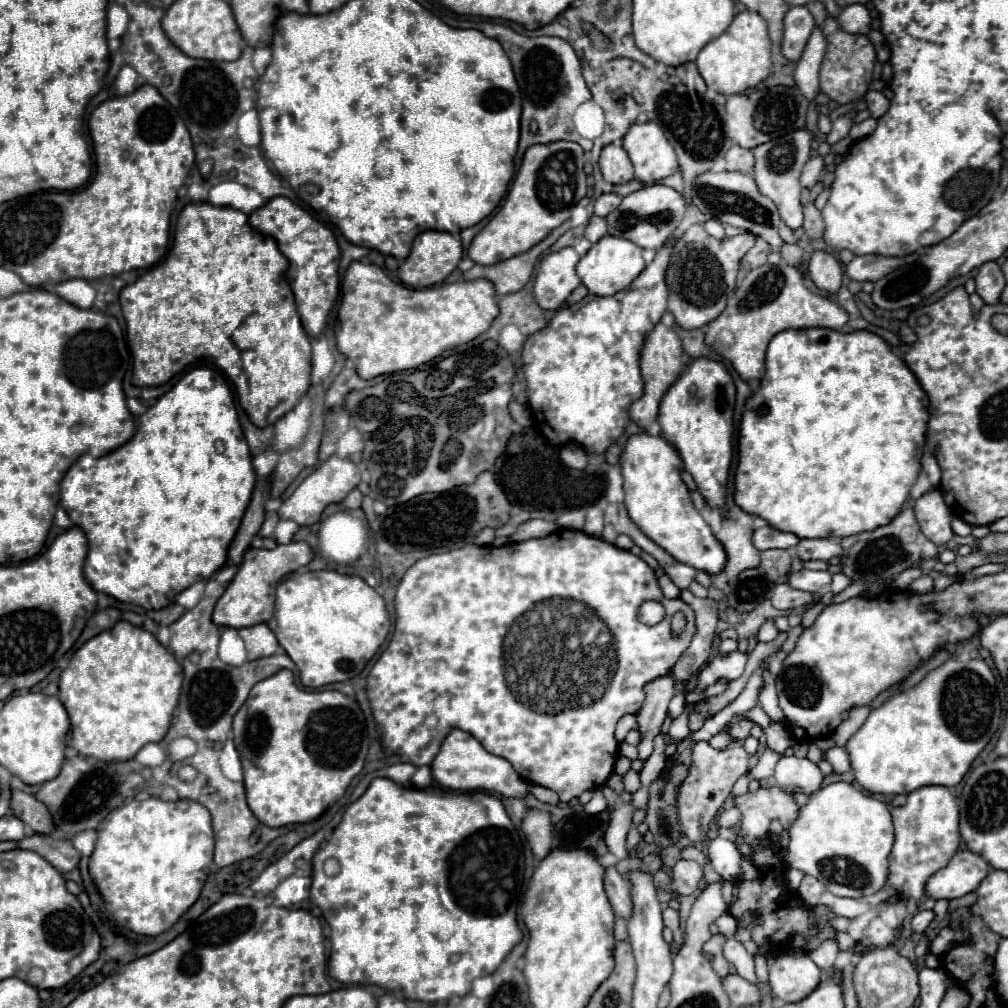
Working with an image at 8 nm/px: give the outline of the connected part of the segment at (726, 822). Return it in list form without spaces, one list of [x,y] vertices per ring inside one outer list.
[[[736,805],[724,809],[724,811],[720,813],[720,817],[718,817],[718,823],[720,823],[720,827],[728,827],[730,831],[738,833],[738,831],[740,831],[740,823],[742,823],[742,813],[740,813],[740,809],[738,809]]]

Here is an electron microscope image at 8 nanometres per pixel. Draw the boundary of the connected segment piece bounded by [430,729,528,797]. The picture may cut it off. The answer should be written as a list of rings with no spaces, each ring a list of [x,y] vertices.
[[[452,729],[446,739],[440,745],[438,755],[432,761],[432,775],[434,779],[454,791],[478,791],[478,789],[488,789],[496,791],[504,797],[524,797],[528,791],[526,781],[512,769],[512,765],[502,759],[502,757],[492,757],[478,739],[468,735],[466,731]]]

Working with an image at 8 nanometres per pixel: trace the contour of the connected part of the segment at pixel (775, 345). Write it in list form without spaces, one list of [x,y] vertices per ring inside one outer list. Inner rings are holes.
[[[788,329],[778,333],[766,351],[766,373],[760,381],[760,389],[746,401],[742,421],[744,431],[738,435],[738,467],[734,475],[734,503],[744,507],[750,515],[762,517],[770,527],[778,531],[794,533],[798,539],[824,539],[824,537],[850,537],[856,533],[872,531],[880,525],[890,523],[898,513],[904,501],[910,495],[910,489],[920,473],[920,457],[924,449],[924,433],[928,423],[928,397],[920,387],[918,379],[906,367],[906,363],[896,357],[888,343],[870,331],[840,333],[834,329]],[[766,407],[766,413],[760,415],[758,409]]]

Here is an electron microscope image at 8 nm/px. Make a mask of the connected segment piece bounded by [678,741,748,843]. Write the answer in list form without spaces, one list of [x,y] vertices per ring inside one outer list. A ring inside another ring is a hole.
[[[700,741],[694,745],[694,757],[692,757],[692,769],[686,781],[680,787],[678,797],[678,815],[684,835],[692,843],[700,843],[706,839],[706,833],[710,831],[710,823],[720,813],[724,801],[730,795],[732,785],[738,781],[738,777],[748,773],[748,753],[740,745],[740,741],[732,741],[730,749],[716,751],[706,741]]]

